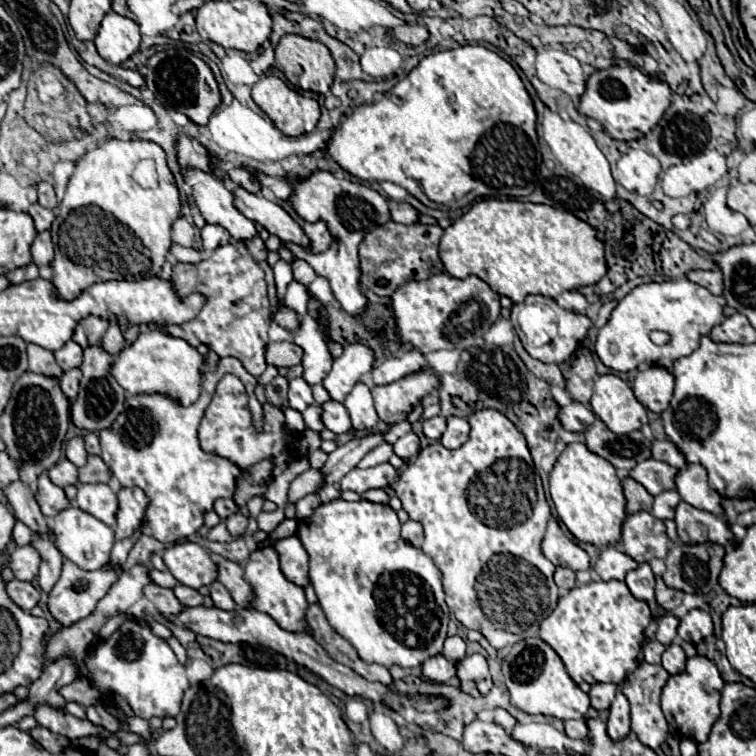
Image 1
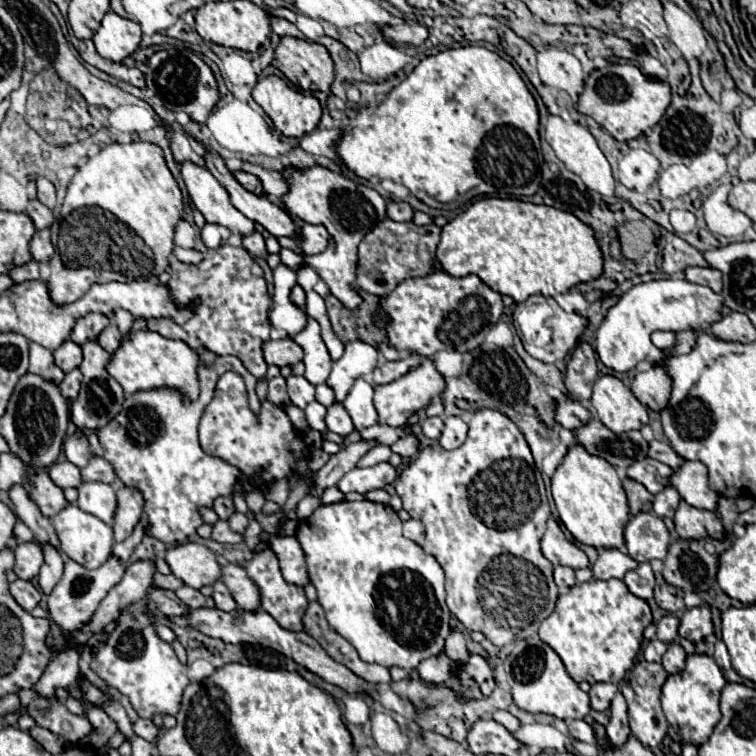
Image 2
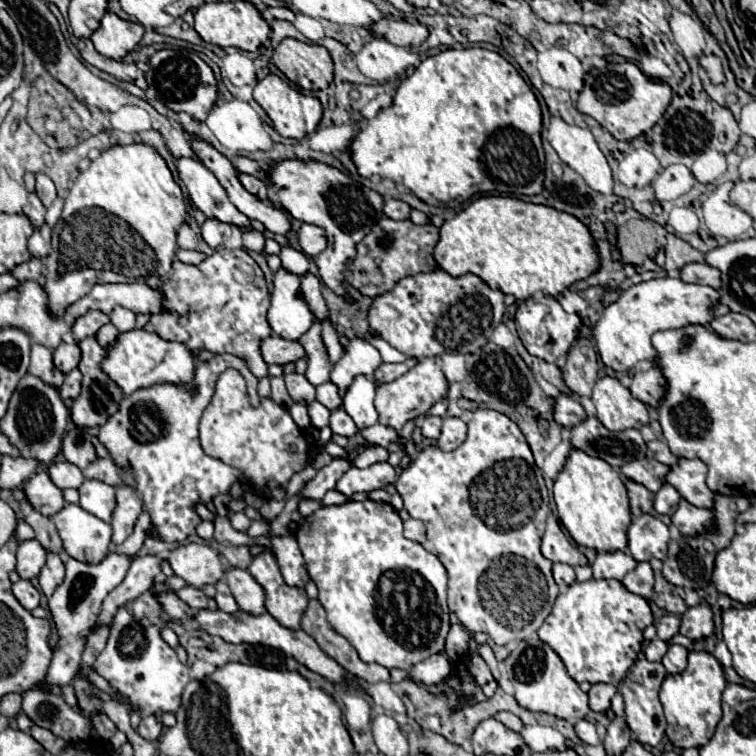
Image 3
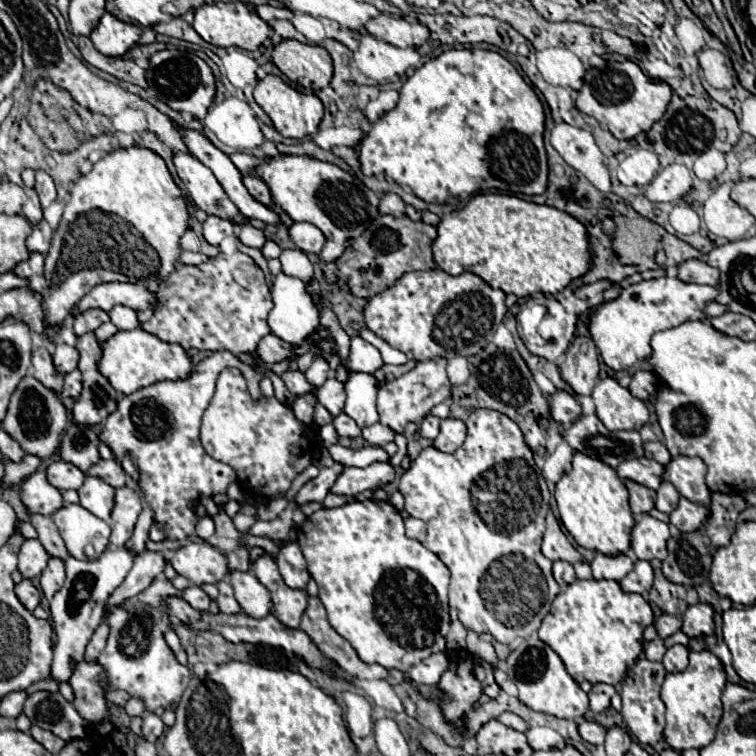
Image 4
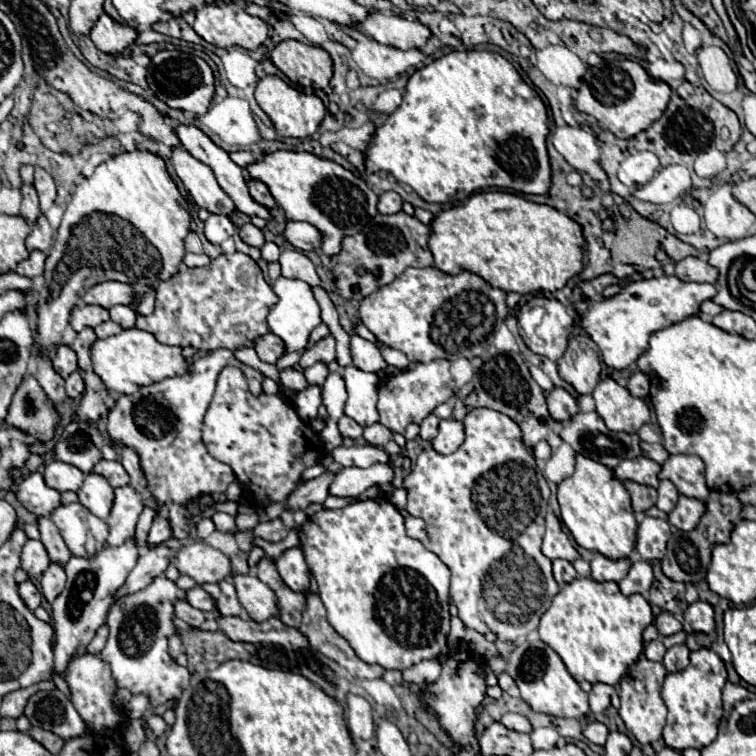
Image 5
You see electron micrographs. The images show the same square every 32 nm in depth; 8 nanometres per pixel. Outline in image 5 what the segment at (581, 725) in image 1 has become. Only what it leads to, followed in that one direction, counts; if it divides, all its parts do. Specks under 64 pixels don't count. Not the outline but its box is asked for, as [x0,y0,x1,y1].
[584,722,610,746]

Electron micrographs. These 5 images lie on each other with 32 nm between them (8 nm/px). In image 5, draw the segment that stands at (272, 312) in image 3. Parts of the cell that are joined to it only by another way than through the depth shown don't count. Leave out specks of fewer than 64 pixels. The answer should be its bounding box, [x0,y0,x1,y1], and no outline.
[268,276,322,370]

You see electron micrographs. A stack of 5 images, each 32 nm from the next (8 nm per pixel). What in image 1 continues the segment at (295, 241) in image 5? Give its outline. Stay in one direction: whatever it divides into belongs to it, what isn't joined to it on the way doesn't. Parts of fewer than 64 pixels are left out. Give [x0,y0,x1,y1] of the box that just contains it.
[302,222,332,254]

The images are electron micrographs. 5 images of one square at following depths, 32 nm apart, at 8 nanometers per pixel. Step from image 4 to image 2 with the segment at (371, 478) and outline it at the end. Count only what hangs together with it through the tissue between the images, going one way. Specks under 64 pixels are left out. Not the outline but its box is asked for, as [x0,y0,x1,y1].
[338,462,396,494]

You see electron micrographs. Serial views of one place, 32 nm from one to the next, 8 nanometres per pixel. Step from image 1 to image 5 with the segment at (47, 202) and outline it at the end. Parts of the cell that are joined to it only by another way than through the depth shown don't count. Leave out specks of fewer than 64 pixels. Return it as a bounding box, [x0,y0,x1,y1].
[34,168,56,212]

